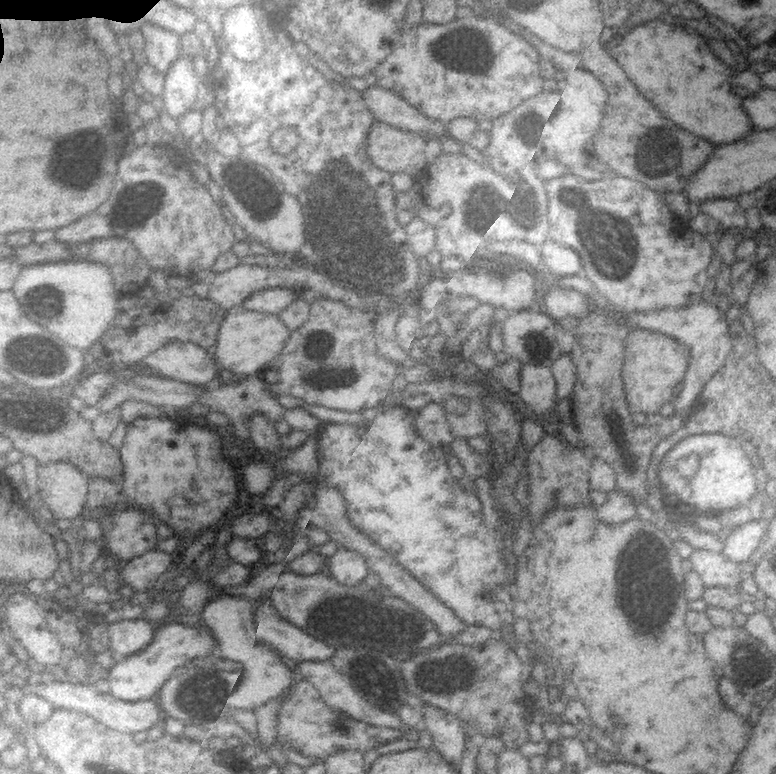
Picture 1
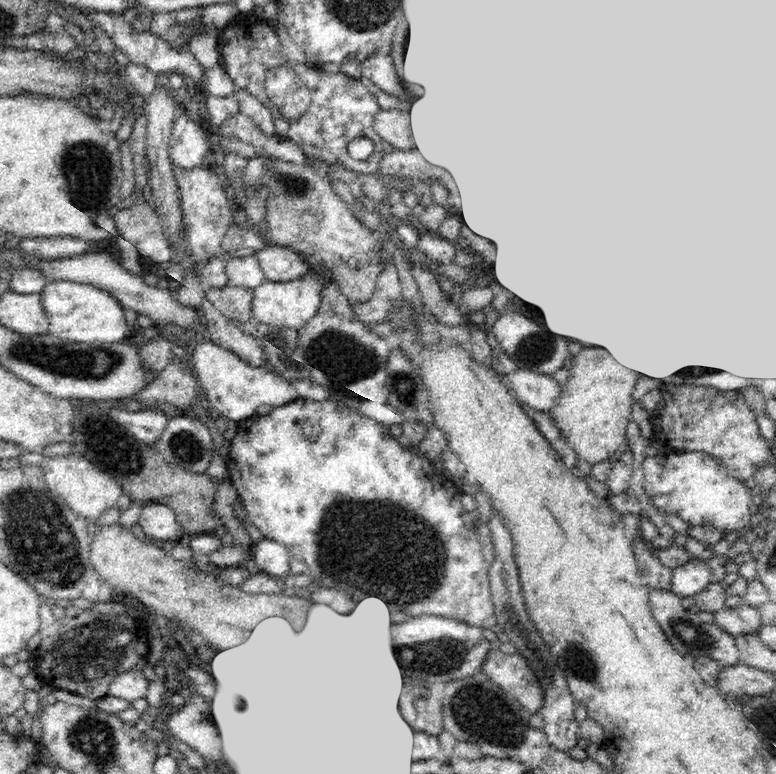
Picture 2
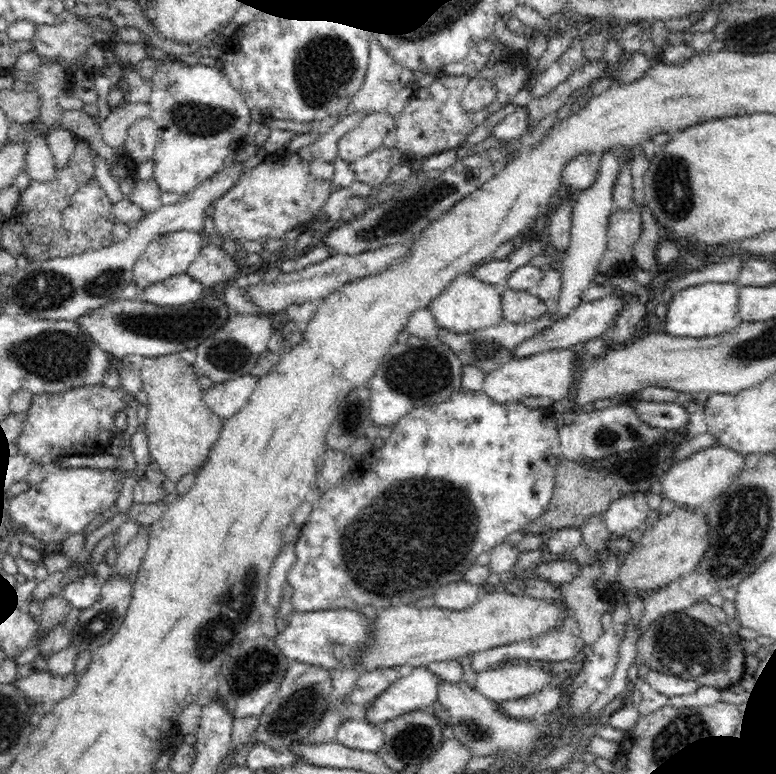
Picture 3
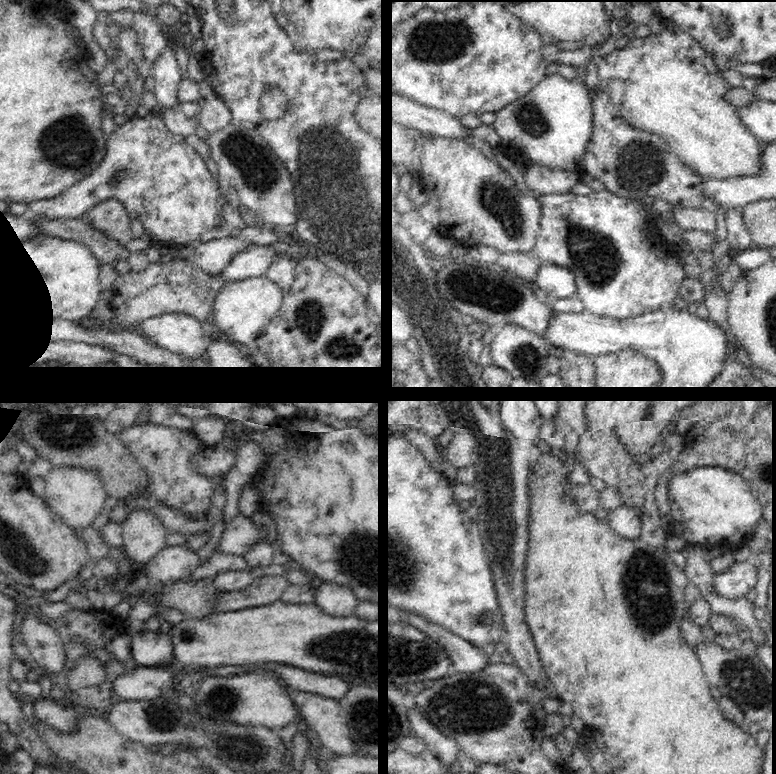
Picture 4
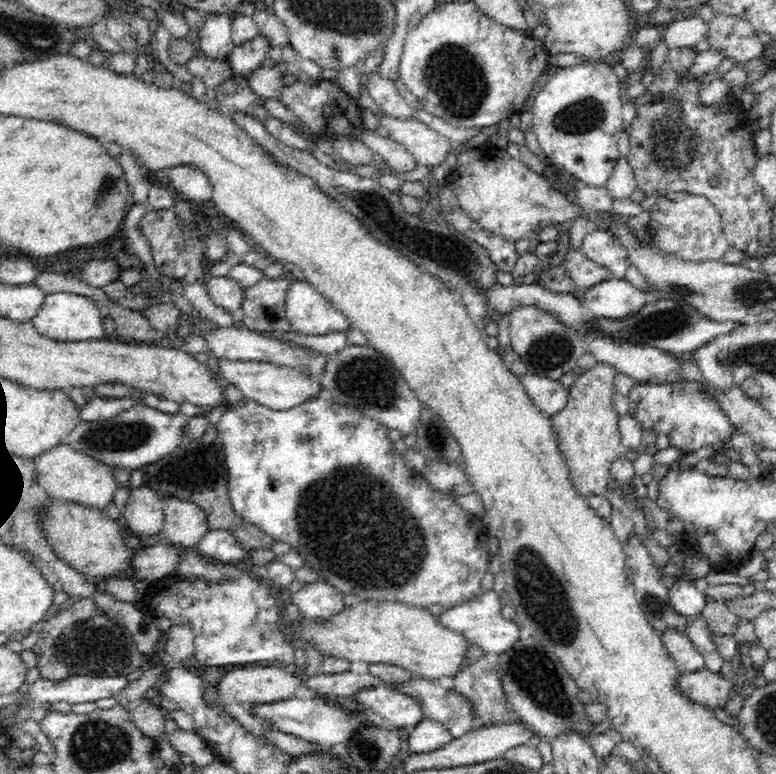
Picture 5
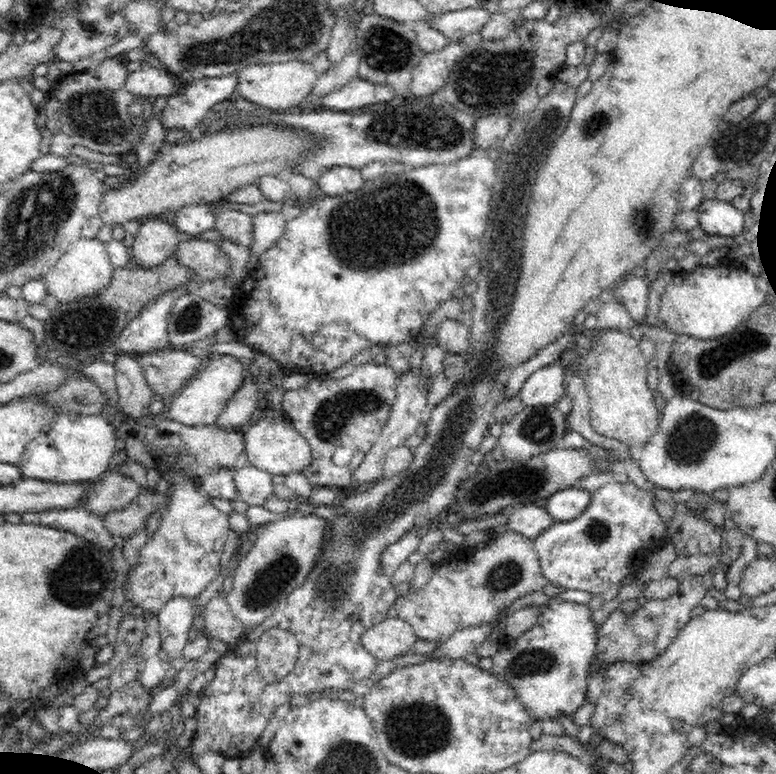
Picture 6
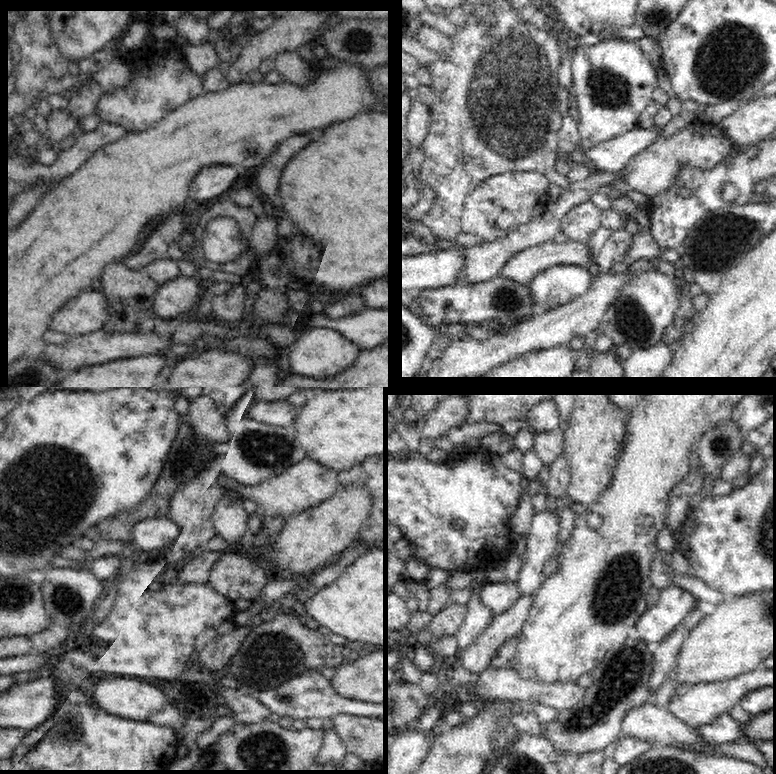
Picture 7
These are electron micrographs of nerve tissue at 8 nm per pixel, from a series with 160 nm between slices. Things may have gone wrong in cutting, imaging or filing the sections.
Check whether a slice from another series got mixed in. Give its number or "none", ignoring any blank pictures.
none

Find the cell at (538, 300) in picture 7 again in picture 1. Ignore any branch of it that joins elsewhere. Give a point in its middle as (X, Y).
(560, 260)

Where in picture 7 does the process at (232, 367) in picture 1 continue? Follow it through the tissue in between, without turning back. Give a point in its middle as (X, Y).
(85, 314)

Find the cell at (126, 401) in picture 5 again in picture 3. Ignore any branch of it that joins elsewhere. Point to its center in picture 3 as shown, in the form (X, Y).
(669, 416)

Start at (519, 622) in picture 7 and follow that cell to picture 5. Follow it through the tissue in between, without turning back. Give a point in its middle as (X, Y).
(679, 646)

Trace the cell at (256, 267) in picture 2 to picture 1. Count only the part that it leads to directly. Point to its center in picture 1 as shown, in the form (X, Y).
(268, 301)

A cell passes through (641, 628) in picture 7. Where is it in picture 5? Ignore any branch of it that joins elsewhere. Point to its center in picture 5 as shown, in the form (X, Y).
(481, 622)

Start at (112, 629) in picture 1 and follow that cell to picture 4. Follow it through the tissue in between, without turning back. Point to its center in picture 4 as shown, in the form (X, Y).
(155, 649)

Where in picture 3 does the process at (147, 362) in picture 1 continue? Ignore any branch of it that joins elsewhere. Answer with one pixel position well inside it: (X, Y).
(550, 375)

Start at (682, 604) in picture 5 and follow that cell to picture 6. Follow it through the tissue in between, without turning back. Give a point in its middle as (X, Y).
(718, 217)

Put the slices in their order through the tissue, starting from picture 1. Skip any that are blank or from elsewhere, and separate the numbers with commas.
1, 4, 6, 2, 3, 5, 7

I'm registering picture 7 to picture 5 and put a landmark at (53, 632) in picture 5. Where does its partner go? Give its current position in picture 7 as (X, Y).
(320, 643)

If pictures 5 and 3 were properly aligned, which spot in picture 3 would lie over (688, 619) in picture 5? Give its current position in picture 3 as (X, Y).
(87, 619)

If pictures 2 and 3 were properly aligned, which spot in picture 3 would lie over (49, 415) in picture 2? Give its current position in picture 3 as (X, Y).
(736, 407)

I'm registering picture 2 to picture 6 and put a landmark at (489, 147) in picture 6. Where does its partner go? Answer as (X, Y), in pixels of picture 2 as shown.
(483, 642)

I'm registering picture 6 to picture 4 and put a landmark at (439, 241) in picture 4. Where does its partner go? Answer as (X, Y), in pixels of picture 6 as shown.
(437, 539)

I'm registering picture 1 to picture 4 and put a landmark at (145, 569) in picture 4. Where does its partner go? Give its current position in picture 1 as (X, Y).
(135, 566)

